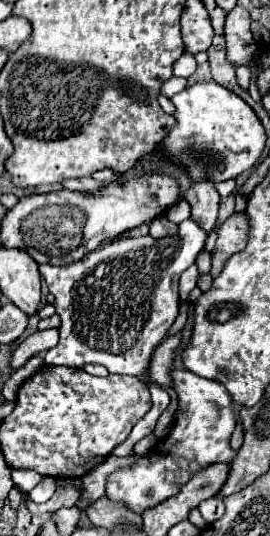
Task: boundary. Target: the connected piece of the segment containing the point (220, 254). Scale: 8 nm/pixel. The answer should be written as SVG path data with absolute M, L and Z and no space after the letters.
M232 213L226 221L218 225L216 249L212 251L212 277L218 277L224 269L224 263L238 251L242 251L248 243L248 215Z

